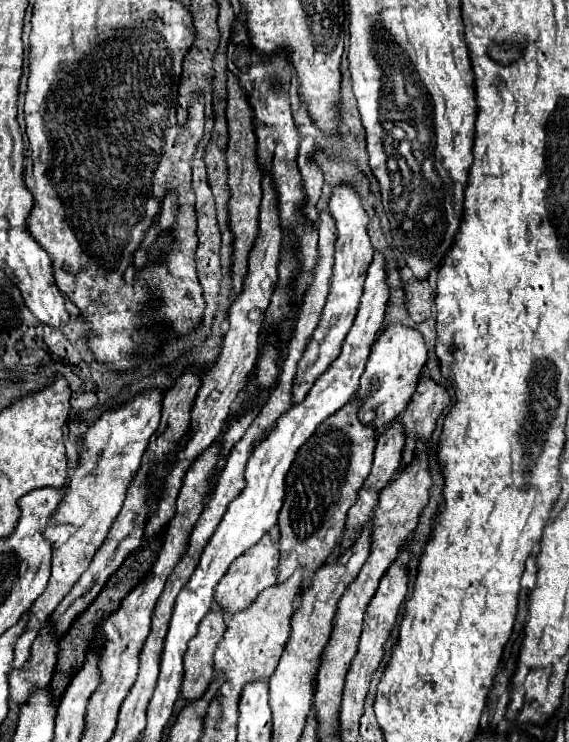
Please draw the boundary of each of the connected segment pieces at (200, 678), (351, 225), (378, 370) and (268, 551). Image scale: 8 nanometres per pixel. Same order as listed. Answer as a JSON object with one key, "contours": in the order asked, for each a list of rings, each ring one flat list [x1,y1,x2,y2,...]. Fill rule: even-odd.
{"contours":[[[214,607,200,623,198,633,188,643,184,657,184,683,180,695,186,703,200,699,214,679,214,651,226,631,226,615]],[[348,185,334,187,334,195,330,199,330,215,336,221,336,235,338,235,338,239,334,243,334,269,332,269,332,279,330,279,330,293,328,293,326,307,322,311,322,319,320,319,314,335,310,337,310,343,306,345,306,351,298,363,298,373,294,377,294,403,292,405,304,401,304,397,312,389,314,381,340,355,342,341,344,341,346,333,350,331,356,309,360,305,368,265,372,263,372,257,374,257,374,249,372,249,370,237,366,233,368,215,362,209,358,193,352,187,348,187]],[[400,323,388,325,388,329,372,345,370,359,360,377,360,389,356,391,356,399,362,403,358,409,358,419,364,425,374,427,376,431,382,431,384,427,394,423,410,403,426,359,428,351,418,329,410,329]],[[270,535,262,537,254,547,250,547,242,557,238,557,228,573,222,577,222,581,218,583,216,587,216,593,214,593,214,603,224,609,226,613,234,615,238,611,244,611,252,605,252,601,266,589,266,587,272,587,276,585,276,579,278,579,278,549,274,547,274,543,270,541]]]}

